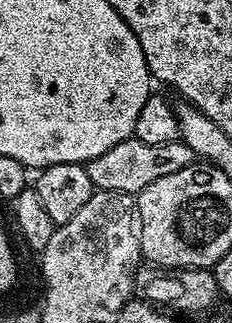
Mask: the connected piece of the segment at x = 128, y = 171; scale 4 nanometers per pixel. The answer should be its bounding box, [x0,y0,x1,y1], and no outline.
[85,138,196,197]

